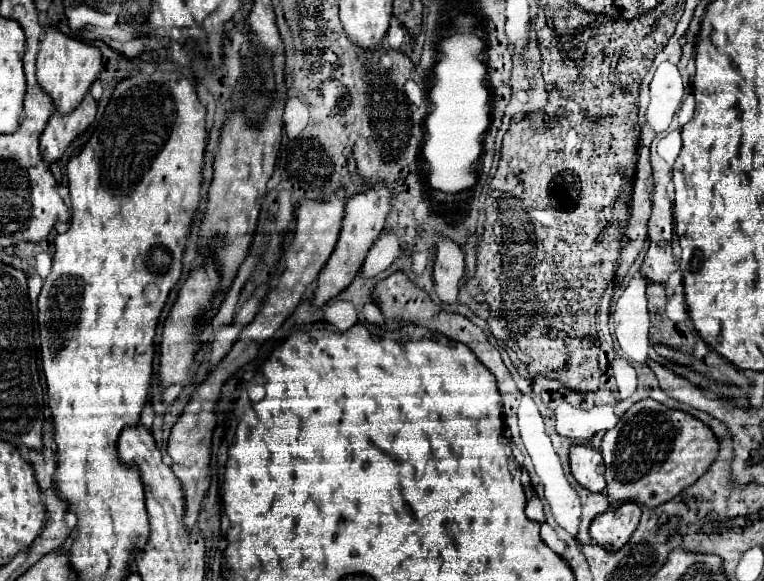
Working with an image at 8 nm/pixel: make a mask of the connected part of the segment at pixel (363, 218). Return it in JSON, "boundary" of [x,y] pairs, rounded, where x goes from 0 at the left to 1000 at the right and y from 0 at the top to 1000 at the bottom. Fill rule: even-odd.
{"boundary":[[[493,315],[486,325],[454,343],[444,415],[441,415],[441,425],[438,425],[436,439],[431,442],[425,463],[418,470],[418,480],[415,480],[410,511],[407,511],[410,528],[415,528],[415,532],[423,528],[425,522],[431,522],[436,511],[441,511],[449,497],[454,497],[459,491],[465,473],[473,466],[473,456],[475,456],[483,429],[493,415],[493,408],[501,401],[501,387],[504,387],[504,373],[507,373],[509,360],[512,360],[512,339],[509,339],[509,325],[501,315]]]}

